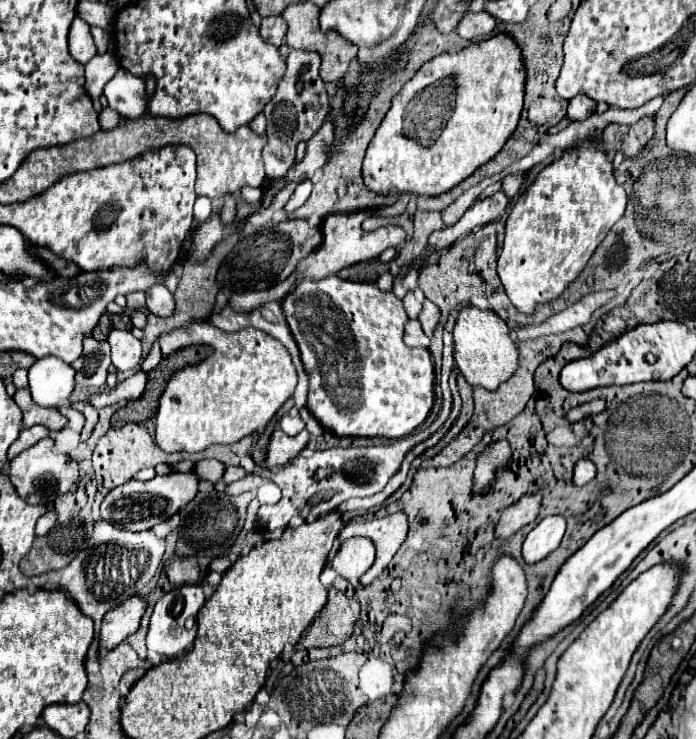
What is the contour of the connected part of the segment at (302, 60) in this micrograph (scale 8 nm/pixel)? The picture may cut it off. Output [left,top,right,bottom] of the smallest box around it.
[263,50,329,180]

